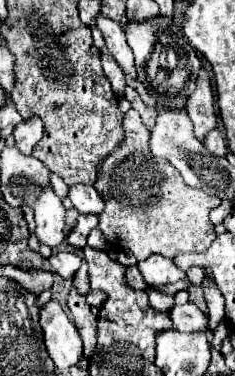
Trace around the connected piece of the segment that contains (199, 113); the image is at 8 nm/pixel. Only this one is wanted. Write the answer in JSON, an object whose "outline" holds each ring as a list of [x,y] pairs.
{"outline":[[[201,67],[197,75],[197,89],[187,97],[185,111],[191,117],[195,125],[195,135],[199,139],[205,137],[207,131],[211,131],[217,125],[217,113],[215,113],[215,99],[211,89],[211,79],[207,71]]]}

